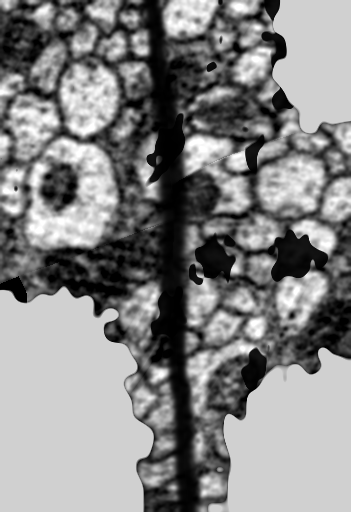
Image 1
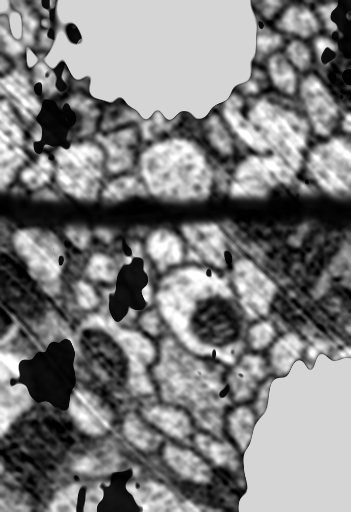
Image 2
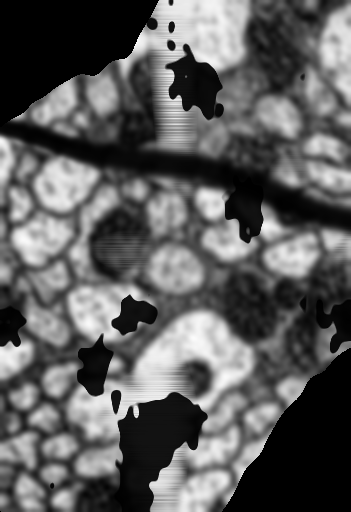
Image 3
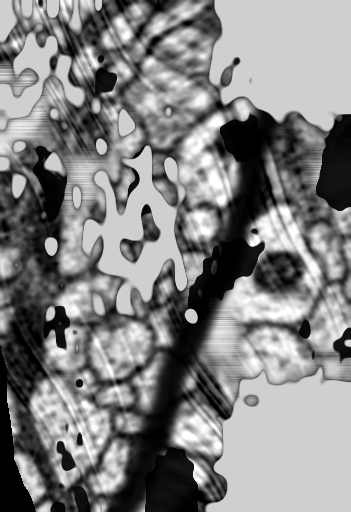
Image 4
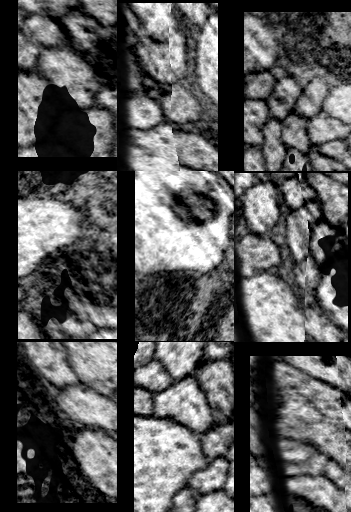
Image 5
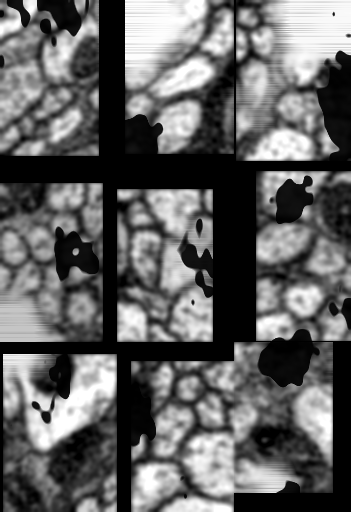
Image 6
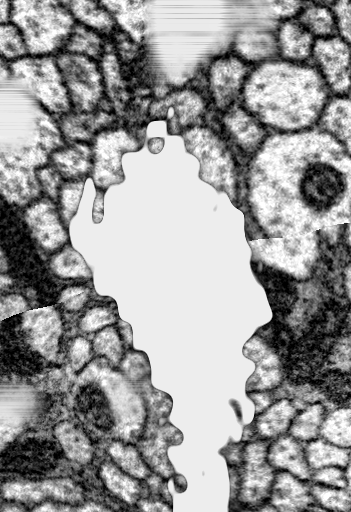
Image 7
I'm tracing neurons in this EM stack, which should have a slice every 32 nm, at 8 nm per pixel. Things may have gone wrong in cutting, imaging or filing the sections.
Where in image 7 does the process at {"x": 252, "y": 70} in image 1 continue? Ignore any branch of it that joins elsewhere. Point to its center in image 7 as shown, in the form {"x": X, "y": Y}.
{"x": 80, "y": 74}

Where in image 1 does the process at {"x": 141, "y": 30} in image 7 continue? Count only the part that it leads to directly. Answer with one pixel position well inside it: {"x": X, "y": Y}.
{"x": 190, "y": 14}

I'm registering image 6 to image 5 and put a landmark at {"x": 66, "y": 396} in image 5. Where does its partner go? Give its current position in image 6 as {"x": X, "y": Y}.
{"x": 212, "y": 64}

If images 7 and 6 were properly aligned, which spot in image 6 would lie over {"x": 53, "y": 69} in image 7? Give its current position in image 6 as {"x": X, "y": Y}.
{"x": 165, "y": 253}

